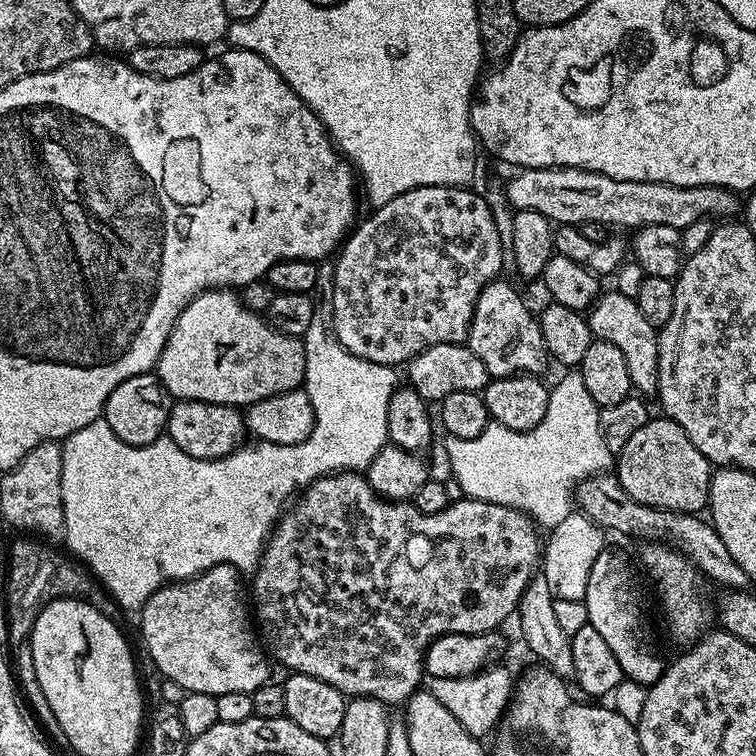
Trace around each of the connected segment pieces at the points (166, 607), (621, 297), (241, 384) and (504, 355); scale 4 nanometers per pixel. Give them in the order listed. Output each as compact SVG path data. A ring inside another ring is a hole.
M219 564L193 576L191 580L165 584L139 609L140 632L144 635L148 656L156 663L164 680L178 682L178 686L182 686L185 692L210 694L215 697L253 692L258 690L258 686L269 683L269 661L258 643L258 636L250 619L250 608L246 603L246 588L245 585L244 588L240 585L240 579L242 573L239 568L232 564Z
M608 292L596 297L590 311L587 313L588 328L597 340L605 340L618 350L626 358L626 366L630 370L632 387L637 393L655 393L660 387L660 375L658 374L658 354L660 353L660 338L658 329L650 322L642 310L638 310L635 299L624 292Z
M232 290L204 292L184 307L166 338L166 346L154 369L156 379L168 391L169 397L233 406L247 406L262 398L301 387L305 374L303 339L279 332L261 313L249 310L243 299Z
M504 278L490 281L482 294L478 294L466 343L470 351L478 354L489 377L543 373L546 353L539 319L534 312L532 316L527 302L520 297L519 290L514 285L507 284Z

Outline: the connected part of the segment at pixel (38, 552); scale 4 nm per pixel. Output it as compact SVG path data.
M20 538L12 544L12 565L8 568L8 589L4 592L4 608L8 611L8 646L14 675L18 681L19 691L26 701L27 707L36 711L40 719L39 727L53 734L59 733L60 727L54 718L54 710L46 702L46 694L42 694L42 686L38 686L38 674L34 674L32 665L32 627L38 614L51 600L81 600L94 610L115 617L118 605L106 591L103 584L92 575L85 565L77 562L71 555L51 548L51 543L40 538Z

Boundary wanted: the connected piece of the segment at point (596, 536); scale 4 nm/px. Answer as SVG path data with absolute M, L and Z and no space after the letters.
M573 510L547 533L542 544L542 574L557 601L583 601L586 586L590 582L590 566L594 566L594 558L598 558L598 554L606 548L604 536L605 529L580 510Z

